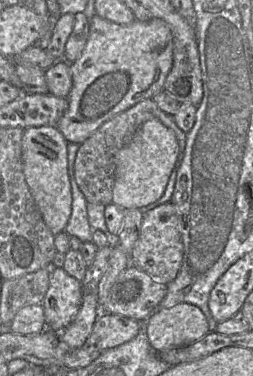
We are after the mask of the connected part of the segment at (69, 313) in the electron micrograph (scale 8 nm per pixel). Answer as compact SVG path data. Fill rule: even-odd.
M51 267L49 287L42 305L46 329L60 333L77 315L82 302L82 285L63 267Z

